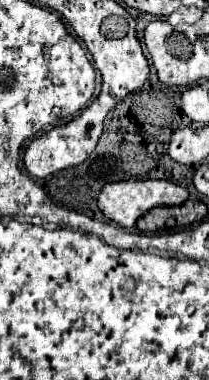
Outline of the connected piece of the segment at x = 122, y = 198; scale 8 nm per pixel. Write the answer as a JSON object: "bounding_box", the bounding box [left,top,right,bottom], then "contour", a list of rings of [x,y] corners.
{"bounding_box":[97,180,189,228],"contour":[[[129,180],[129,182],[107,184],[101,190],[97,204],[107,220],[111,220],[119,226],[125,226],[125,228],[133,228],[137,218],[147,214],[151,208],[155,208],[155,206],[181,206],[187,198],[189,198],[189,192],[185,188],[181,188],[173,182],[167,182],[167,180]]]}

